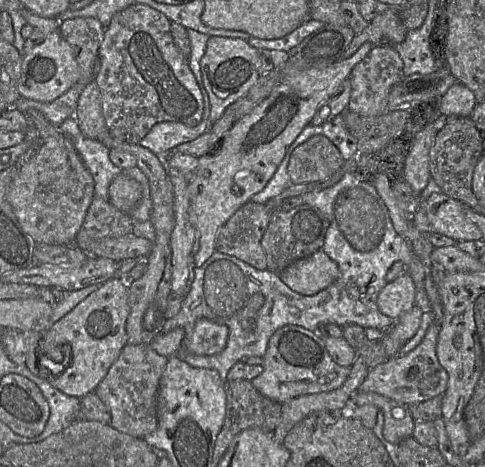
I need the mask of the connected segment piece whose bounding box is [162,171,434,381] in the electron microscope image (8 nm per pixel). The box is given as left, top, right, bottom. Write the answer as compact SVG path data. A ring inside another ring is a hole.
M347 171L335 185L318 191L304 193L301 197L305 204L317 207L329 222L321 250L338 265L338 279L317 294L305 296L291 290L280 279L279 274L270 270L258 270L234 256L215 251L201 267L195 268L194 280L188 294L184 298L180 311L173 318L166 320L162 333L167 333L175 328L183 328L185 335L191 335L197 320L207 318L228 327L228 341L225 348L220 353L214 355L191 354L182 350L181 345L179 352L175 354L181 360L193 367L215 369L218 371L221 379L227 381L226 378L229 370L238 361L249 356L263 357L266 353L270 337L277 329L285 325L298 325L311 331L318 331L320 327L328 323L333 323L340 327L347 324L357 324L364 329L375 328L380 331L387 331L396 320L380 312L377 306L377 297L387 284L386 274L388 270L397 261L403 263L404 270L412 277L416 288L415 304L423 312L417 331L401 347L398 356L407 354L420 344L428 327L434 322L432 304L427 296L424 283L427 272L423 270L421 260L414 254L409 243L396 233L389 216L389 211L370 180L364 179L355 171ZM256 293L263 294L264 304L257 312L254 312L249 306L249 301L251 296Z

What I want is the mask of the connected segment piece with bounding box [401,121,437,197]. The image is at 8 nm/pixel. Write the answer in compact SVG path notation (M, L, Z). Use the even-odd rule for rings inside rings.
M430 121L414 139L404 163L401 178L412 188L417 197L427 186L430 179L429 151L435 141L437 131Z

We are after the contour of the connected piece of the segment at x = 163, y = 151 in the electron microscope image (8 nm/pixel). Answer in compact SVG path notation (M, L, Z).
M208 96L205 104L205 120L203 123L188 126L179 122L160 122L155 124L138 144L149 149L155 155L167 159L175 147L198 138L208 129L210 116Z

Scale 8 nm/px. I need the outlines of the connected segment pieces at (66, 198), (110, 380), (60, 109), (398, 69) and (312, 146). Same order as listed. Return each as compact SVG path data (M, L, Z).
M59 132L40 142L36 154L12 180L7 200L36 244L73 245L94 198L94 181L71 140Z
M149 344L125 345L93 391L110 411L112 427L141 439L156 430L159 383L167 361L168 357L158 354Z
M80 80L62 96L51 102L38 102L20 97L14 107L26 115L28 110L37 110L54 126L59 127L66 119L75 117L78 98L86 85L85 81Z
M376 45L352 69L348 80L351 82L351 94L348 111L363 116L380 116L387 113L388 96L404 75L404 64L392 45Z
M317 134L292 152L287 170L292 184L319 183L344 164L338 148L327 137Z

